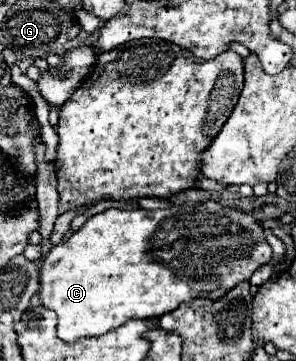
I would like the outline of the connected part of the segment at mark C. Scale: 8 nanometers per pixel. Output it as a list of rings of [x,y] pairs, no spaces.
[[[204,199],[204,201],[186,201],[182,205],[176,205],[172,209],[156,209],[156,211],[144,211],[144,209],[106,209],[98,215],[92,215],[76,233],[72,233],[70,239],[60,241],[58,245],[54,245],[42,259],[36,261],[38,265],[38,299],[46,309],[54,309],[58,313],[58,337],[62,341],[74,343],[80,339],[88,339],[88,337],[100,337],[108,331],[118,329],[120,325],[124,325],[128,319],[148,319],[148,317],[162,317],[164,313],[174,311],[180,303],[190,301],[194,297],[212,297],[212,299],[220,299],[224,293],[228,293],[234,285],[238,285],[240,281],[246,281],[252,277],[252,273],[256,269],[260,269],[272,255],[270,245],[266,243],[264,231],[260,227],[260,223],[242,211],[236,209],[228,209],[222,207],[218,201],[212,199]]]

